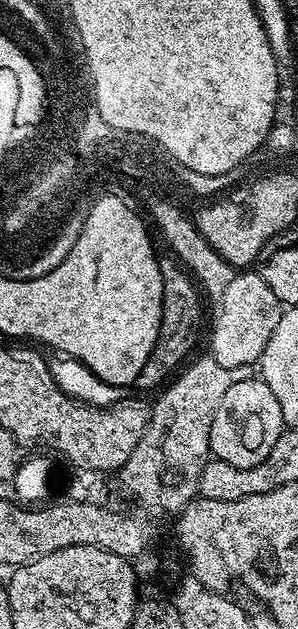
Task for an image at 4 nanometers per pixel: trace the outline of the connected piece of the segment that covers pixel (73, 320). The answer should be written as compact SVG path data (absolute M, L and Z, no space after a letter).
M103 201L95 213L90 213L87 230L80 237L76 253L71 253L69 264L56 271L55 281L45 281L37 317L25 317L25 339L60 349L60 354L80 361L107 384L130 387L138 382L141 367L145 367L145 359L149 359L153 343L157 343L162 310L163 280L157 249L147 244L135 217L119 201Z

